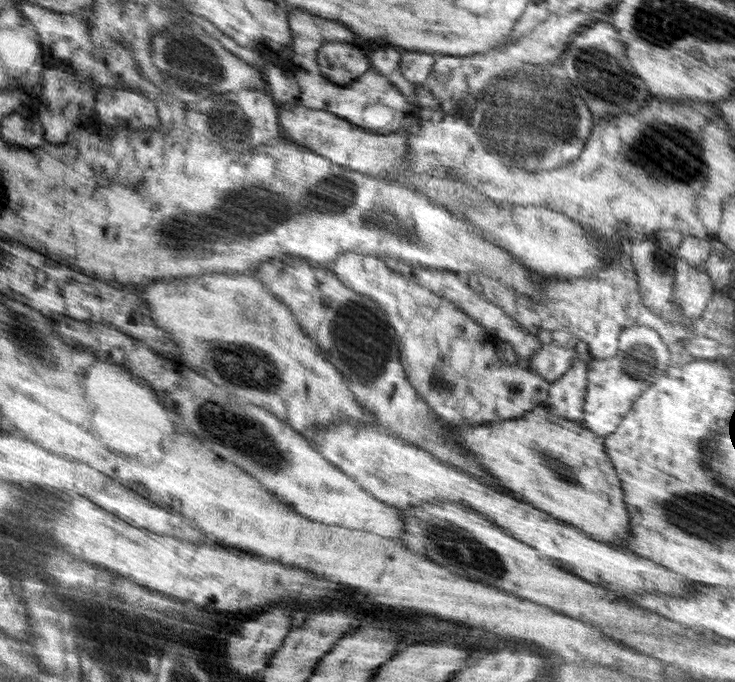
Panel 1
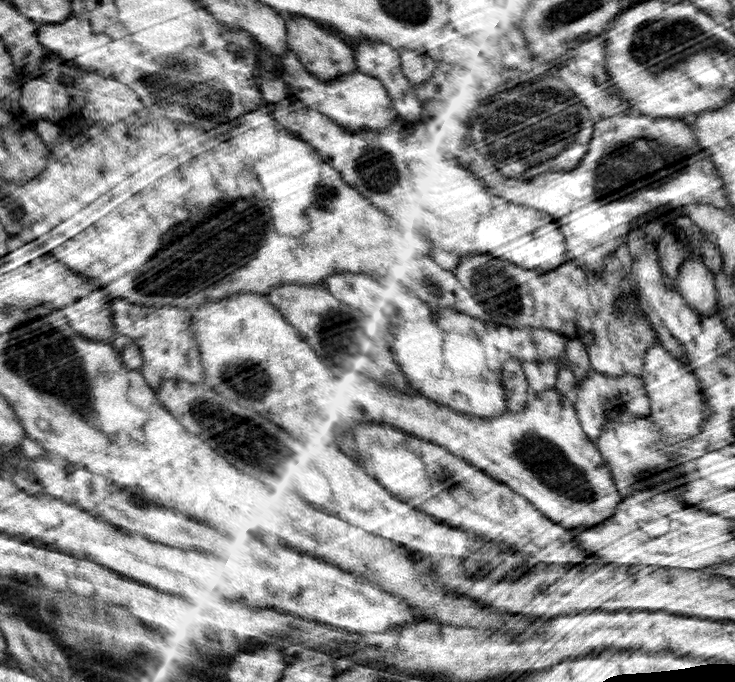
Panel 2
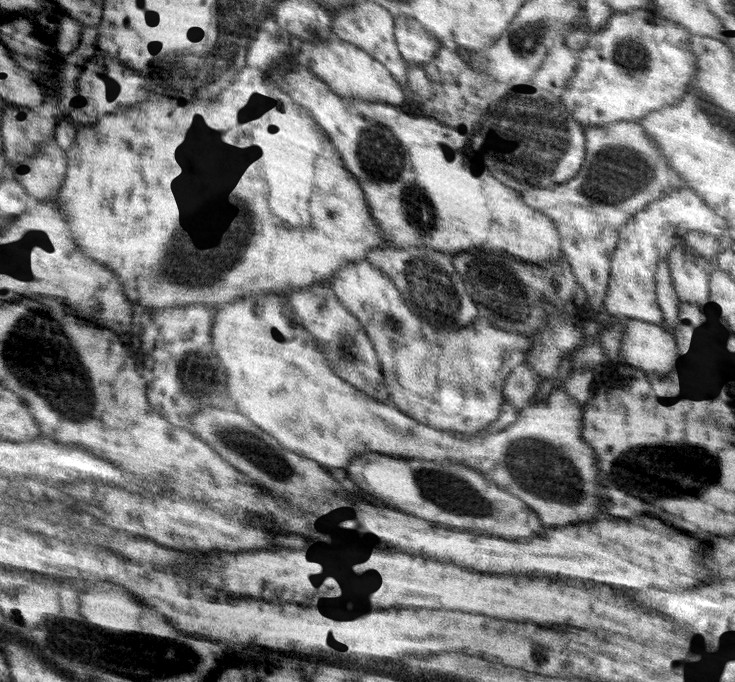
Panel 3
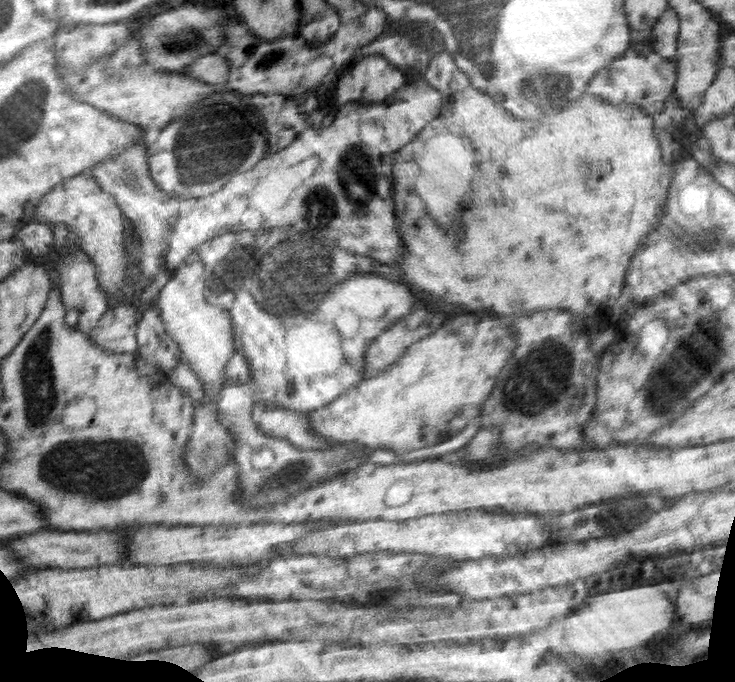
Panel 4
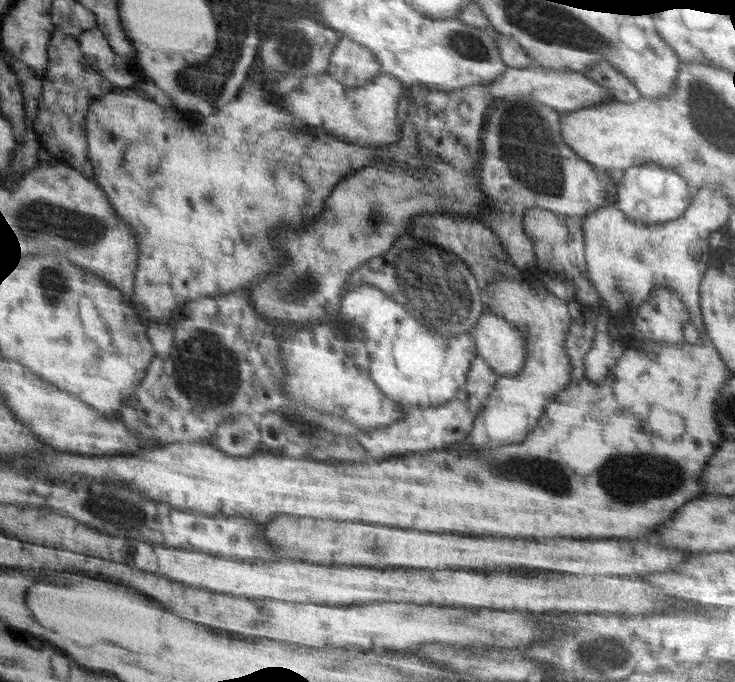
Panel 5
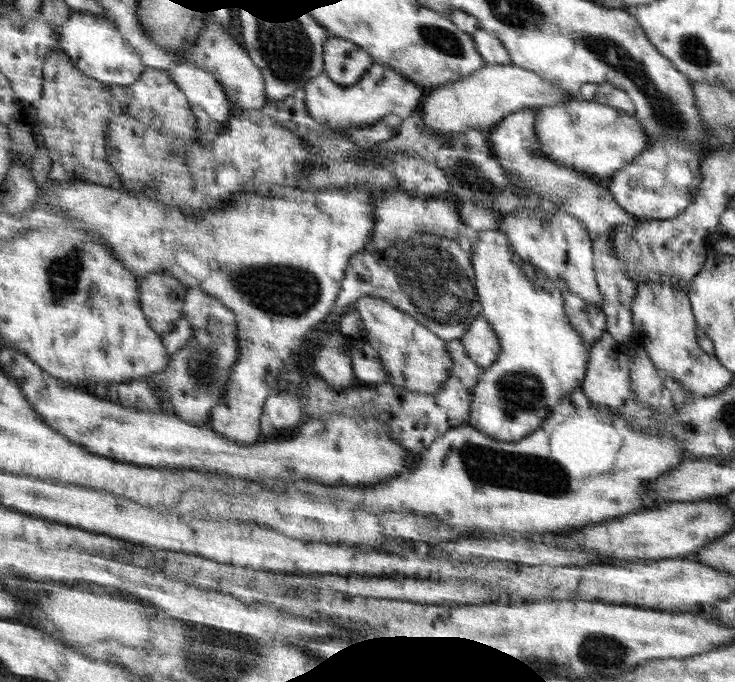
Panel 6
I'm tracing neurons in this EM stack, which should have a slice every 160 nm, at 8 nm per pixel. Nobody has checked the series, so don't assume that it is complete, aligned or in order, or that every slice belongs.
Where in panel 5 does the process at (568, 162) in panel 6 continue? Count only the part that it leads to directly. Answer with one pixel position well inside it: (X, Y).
(717, 130)

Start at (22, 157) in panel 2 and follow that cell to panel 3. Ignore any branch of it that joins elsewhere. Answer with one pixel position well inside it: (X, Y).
(43, 179)

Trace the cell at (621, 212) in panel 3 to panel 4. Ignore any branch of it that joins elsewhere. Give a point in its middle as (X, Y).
(149, 212)

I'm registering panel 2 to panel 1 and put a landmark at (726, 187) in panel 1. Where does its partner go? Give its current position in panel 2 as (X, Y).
(724, 178)

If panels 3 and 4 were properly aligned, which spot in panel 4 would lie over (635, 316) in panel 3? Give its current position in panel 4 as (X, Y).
(112, 310)

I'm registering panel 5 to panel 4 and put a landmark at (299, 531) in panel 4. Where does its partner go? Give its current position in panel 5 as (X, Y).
(425, 534)

